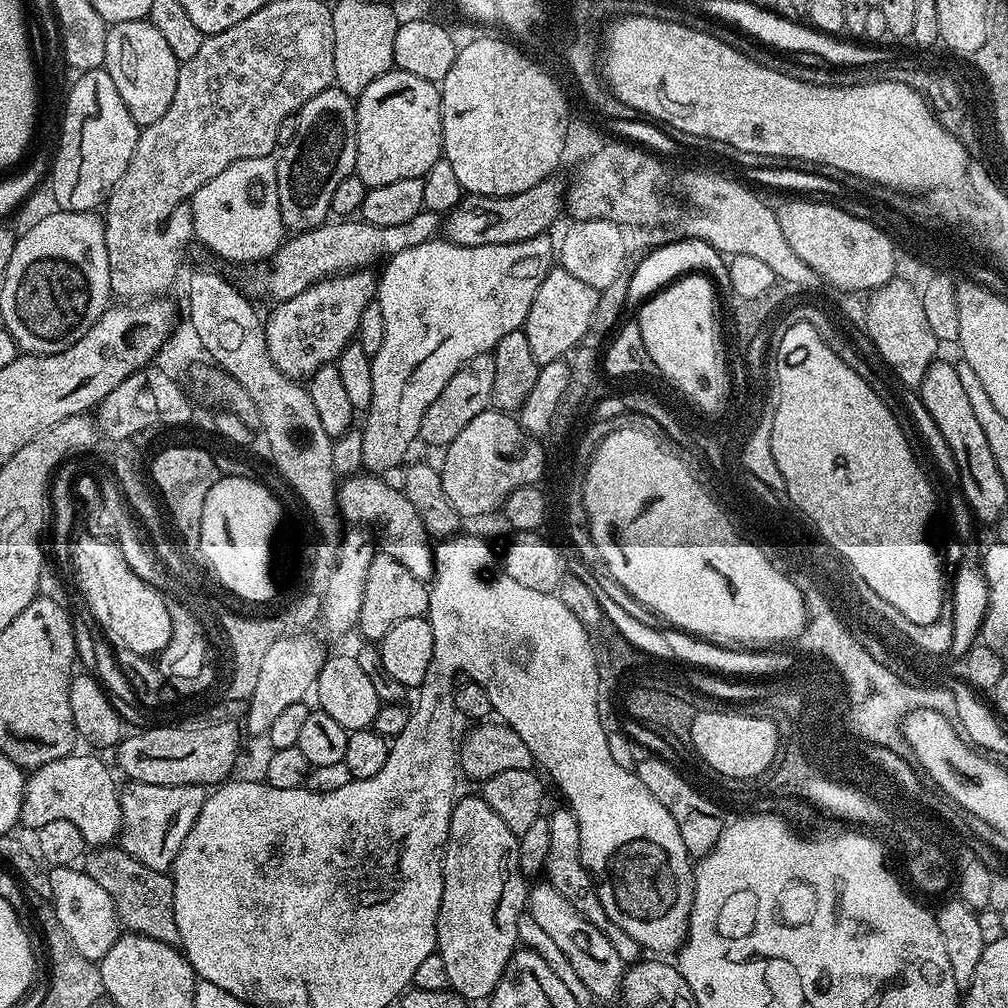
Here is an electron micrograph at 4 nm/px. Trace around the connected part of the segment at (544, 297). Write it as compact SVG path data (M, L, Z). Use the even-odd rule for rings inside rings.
M554 266L549 270L542 286L538 286L538 294L534 294L530 314L522 329L526 338L530 338L530 350L534 350L538 363L549 364L567 357L585 339L583 336L592 328L591 319L599 296L597 289L586 286L586 282L578 282L578 278L565 268Z

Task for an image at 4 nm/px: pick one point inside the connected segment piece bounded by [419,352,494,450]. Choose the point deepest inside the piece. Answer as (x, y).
(469, 393)

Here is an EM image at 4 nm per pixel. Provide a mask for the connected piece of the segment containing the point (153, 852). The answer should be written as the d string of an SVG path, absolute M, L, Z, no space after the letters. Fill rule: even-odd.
M128 782L119 789L122 827L118 837L119 847L133 856L142 866L150 866L155 872L168 872L176 860L190 826L198 818L204 805L205 785L183 784L166 786L165 784L138 784Z

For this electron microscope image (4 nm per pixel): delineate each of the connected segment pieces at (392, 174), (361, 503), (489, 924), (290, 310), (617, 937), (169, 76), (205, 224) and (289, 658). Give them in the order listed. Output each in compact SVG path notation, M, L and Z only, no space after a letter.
M393 70L382 74L382 78L374 78L374 82L370 82L370 86L366 86L366 90L362 90L362 94L355 101L356 105L356 170L354 175L362 178L362 182L367 188L374 186L386 186L389 182L398 182L398 178L423 178L430 170L430 166L434 166L434 162L438 162L442 158L442 149L444 147L444 135L442 134L442 114L440 113L440 90L437 85L432 84L428 80L422 78L414 78L414 74L406 74L399 70Z
M369 472L352 474L345 480L337 489L337 509L341 517L354 526L376 526L381 553L394 558L394 562L402 562L402 566L406 566L414 578L431 581L437 574L432 537L419 517L418 510L414 509L403 491L384 482L383 477Z
M483 795L463 796L453 803L448 841L444 843L444 881L436 923L436 946L446 965L448 988L469 1002L487 1001L518 947L518 918L525 915L529 885L518 866L518 838L510 826L486 806Z
M360 269L324 279L293 298L279 301L265 319L264 328L274 364L292 379L306 380L322 365L333 363L356 336L363 311L375 299L377 283L377 275L371 269Z
M561 806L553 816L547 817L547 821L550 826L550 854L546 858L546 866L544 867L547 883L554 885L558 894L562 894L562 898L571 902L590 923L604 929L606 938L610 938L614 950L618 950L618 954L625 962L639 961L642 956L640 944L634 942L634 938L630 938L630 934L623 932L617 924L609 924L606 910L602 910L602 902L596 893L596 886L584 869L580 853L578 822L574 818L574 814L567 807Z
M147 19L118 22L109 27L103 67L114 78L114 86L118 86L118 94L122 94L122 102L126 102L126 110L130 110L130 118L134 118L136 125L153 124L166 114L174 99L174 86L178 86L180 65L170 45Z
M272 156L242 158L226 166L192 195L190 203L195 239L232 264L251 266L263 262L286 239L282 210L278 210L278 170Z
M291 634L283 635L263 655L262 666L259 667L257 685L254 687L252 696L246 701L246 707L248 707L248 732L252 736L263 737L267 734L271 724L277 720L278 714L282 714L282 710L286 710L286 706L294 706L295 704L301 703L305 699L304 695L307 692L309 695L316 687L316 679L324 665L326 651L324 652L323 646L314 637L308 636L312 634L296 635L300 636L291 636Z

